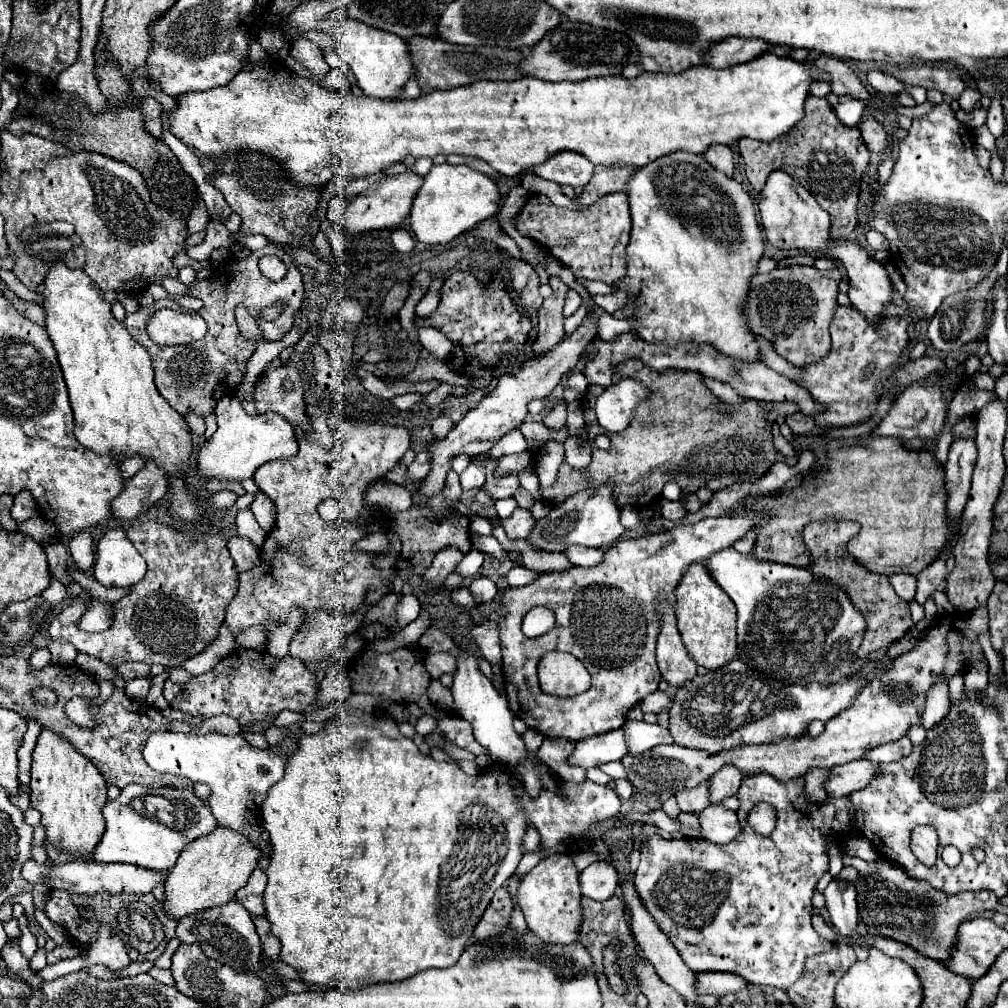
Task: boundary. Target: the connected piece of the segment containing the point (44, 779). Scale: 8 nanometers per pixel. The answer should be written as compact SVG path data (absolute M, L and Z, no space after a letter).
M42 730L32 754L30 806L40 812L40 824L46 828L46 842L66 854L94 854L104 834L102 808L106 806L106 782L96 766L76 752L68 740Z

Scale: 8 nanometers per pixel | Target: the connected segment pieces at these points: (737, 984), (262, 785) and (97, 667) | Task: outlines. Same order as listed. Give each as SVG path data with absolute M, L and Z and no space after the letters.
M698 972L696 974L696 990L700 990L700 994L714 994L714 996L722 996L728 992L738 992L742 988L746 988L748 982L744 982L744 978L738 978L736 974L720 974L720 972Z
M154 732L148 736L148 742L144 746L144 760L148 762L148 766L156 772L162 774L178 774L184 778L190 778L194 782L206 782L212 790L212 814L218 820L218 826L230 828L238 834L244 834L256 848L262 850L262 854L266 850L270 850L268 840L264 840L262 830L260 830L260 816L262 816L262 802L266 800L266 794L270 790L272 784L276 784L286 768L286 754L276 754L272 750L260 750L250 746L248 742L194 742L194 736L200 734L174 734L174 732Z
M76 654L76 666L80 666L84 672L88 672L88 674L92 674L94 678L106 678L106 680L110 680L110 682L114 682L114 686L118 686L118 688L126 688L126 682L118 676L118 672L116 672L116 668L112 670L112 666L106 666L104 662L100 662L98 658L92 658L92 656L88 656L88 654Z

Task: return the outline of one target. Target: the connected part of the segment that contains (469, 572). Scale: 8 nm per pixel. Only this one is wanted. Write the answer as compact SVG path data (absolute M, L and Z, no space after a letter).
M472 550L468 552L460 564L456 566L456 574L460 574L462 578L475 578L478 576L480 568L484 561L484 553L478 552L478 550Z

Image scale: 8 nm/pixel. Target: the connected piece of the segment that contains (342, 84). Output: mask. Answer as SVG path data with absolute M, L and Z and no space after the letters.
M331 69L327 76L318 80L318 84L329 90L349 93L351 91L350 82L346 75L339 69Z

